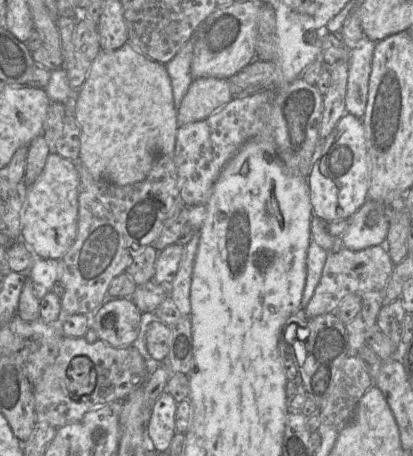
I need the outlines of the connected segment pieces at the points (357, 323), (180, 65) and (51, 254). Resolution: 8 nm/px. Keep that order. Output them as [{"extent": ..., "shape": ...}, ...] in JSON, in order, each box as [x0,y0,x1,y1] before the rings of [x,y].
[{"extent":[305,246,393,356],"shape":[[[372,246],[360,251],[343,248],[337,253],[328,252],[321,279],[305,308],[306,315],[313,318],[333,313],[339,303],[349,295],[357,295],[362,300],[362,308],[356,317],[346,324],[349,355],[357,356],[360,348],[366,345],[369,331],[377,324],[377,317],[383,306],[384,291],[393,271],[388,252],[381,246]]]},{"extent":[165,36,195,111],"shape":[[[192,36],[179,50],[179,52],[165,64],[171,79],[174,105],[176,111],[182,103],[193,79],[191,75],[191,62],[193,58],[195,36]]]},{"extent":[20,151,80,260],"shape":[[[51,151],[36,181],[27,186],[26,201],[21,210],[20,240],[28,251],[35,251],[41,258],[61,260],[73,244],[77,234],[78,196],[80,178],[77,164]]]}]

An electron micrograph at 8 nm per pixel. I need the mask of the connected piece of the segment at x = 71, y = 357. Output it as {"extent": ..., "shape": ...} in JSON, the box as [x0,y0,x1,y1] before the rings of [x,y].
{"extent":[33,336,149,428],"shape":[[[64,336],[59,342],[56,358],[33,383],[36,421],[47,422],[55,428],[78,422],[85,413],[94,408],[115,401],[124,401],[136,387],[143,385],[149,375],[144,358],[133,345],[115,348],[100,339],[94,343],[88,343],[84,337]]]}

